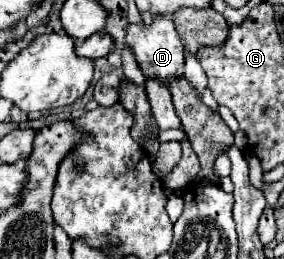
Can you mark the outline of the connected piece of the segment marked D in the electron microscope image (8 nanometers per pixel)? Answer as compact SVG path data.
M161 16L159 20L155 18L151 22L151 26L145 26L143 22L141 24L129 24L125 42L131 48L145 78L151 78L151 80L157 80L157 82L169 86L173 80L179 80L183 76L185 48L183 48L183 42L175 30L171 16Z

